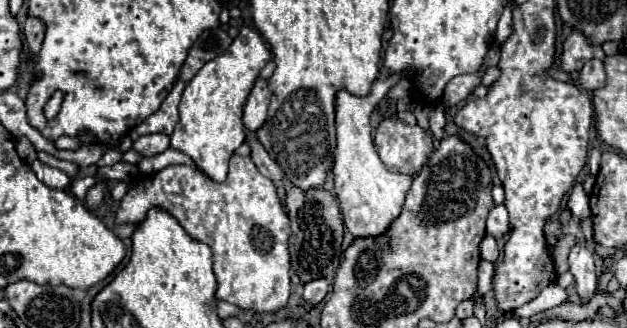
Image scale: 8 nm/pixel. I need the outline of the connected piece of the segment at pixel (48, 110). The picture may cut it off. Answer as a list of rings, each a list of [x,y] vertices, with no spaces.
[[[56,92],[56,94],[48,100],[48,104],[46,104],[46,108],[44,108],[44,114],[46,114],[48,120],[54,118],[54,116],[58,114],[58,110],[60,110],[60,102],[62,102],[62,94],[60,94],[60,92]]]

